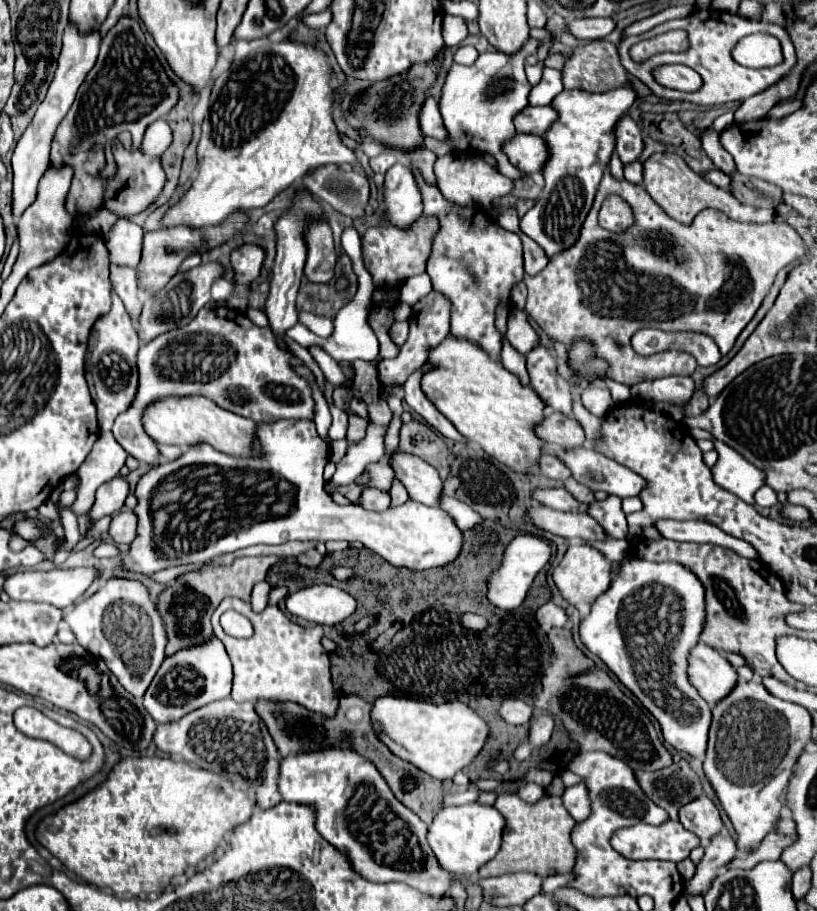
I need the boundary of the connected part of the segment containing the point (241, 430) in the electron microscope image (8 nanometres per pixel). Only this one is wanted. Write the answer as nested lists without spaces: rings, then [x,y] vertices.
[[[185,395],[185,397],[159,397],[147,409],[143,411],[143,429],[149,437],[153,437],[155,443],[165,445],[177,445],[185,449],[193,443],[211,443],[215,449],[221,449],[225,453],[237,453],[237,455],[249,455],[251,447],[251,435],[255,429],[255,423],[251,419],[245,419],[241,415],[235,415],[231,411],[221,409],[211,399],[201,395]]]

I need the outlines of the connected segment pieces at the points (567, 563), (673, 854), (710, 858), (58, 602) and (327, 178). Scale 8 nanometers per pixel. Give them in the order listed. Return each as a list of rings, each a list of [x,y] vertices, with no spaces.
[[[571,545],[563,557],[563,561],[559,563],[559,567],[553,571],[553,581],[561,593],[561,597],[575,606],[580,612],[582,618],[585,618],[591,610],[591,603],[605,593],[605,589],[609,589],[611,585],[611,565],[609,561],[605,561],[605,557],[601,557],[601,553],[597,553],[597,549],[589,547],[589,545]]]
[[[669,819],[669,821],[661,823],[661,825],[641,823],[641,825],[633,825],[633,827],[619,829],[619,831],[613,835],[611,845],[613,845],[621,855],[625,855],[627,859],[661,859],[661,861],[679,863],[679,861],[683,861],[683,859],[689,857],[691,849],[699,847],[699,839],[697,839],[691,831],[685,831],[679,821],[671,821],[671,819]]]
[[[725,831],[717,833],[717,837],[711,839],[711,845],[705,847],[705,857],[697,865],[693,879],[687,883],[687,891],[705,893],[705,889],[709,889],[713,881],[713,875],[717,875],[717,871],[725,867],[735,857],[735,853],[737,853],[737,847],[733,837]]]
[[[77,567],[77,569],[51,569],[51,571],[17,571],[5,577],[3,591],[15,601],[43,601],[59,609],[71,607],[81,593],[99,577],[95,567]]]
[[[323,165],[311,175],[305,175],[303,185],[339,213],[351,219],[363,217],[369,199],[367,177],[355,171],[343,171],[339,165]]]

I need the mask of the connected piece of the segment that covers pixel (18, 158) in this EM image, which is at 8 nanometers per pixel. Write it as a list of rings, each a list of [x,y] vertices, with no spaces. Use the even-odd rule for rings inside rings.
[[[71,21],[65,27],[65,35],[63,35],[63,51],[59,55],[59,67],[55,71],[55,79],[47,91],[45,101],[39,105],[33,121],[29,123],[29,127],[25,129],[25,133],[21,135],[15,151],[13,151],[13,215],[19,217],[35,199],[37,199],[37,187],[41,177],[45,175],[45,171],[49,169],[49,141],[53,139],[53,129],[57,129],[57,125],[61,123],[61,119],[69,113],[77,89],[81,87],[85,75],[93,69],[95,61],[97,61],[97,53],[99,53],[99,43],[101,43],[101,35],[99,31],[87,31],[83,33],[77,25],[73,25]]]

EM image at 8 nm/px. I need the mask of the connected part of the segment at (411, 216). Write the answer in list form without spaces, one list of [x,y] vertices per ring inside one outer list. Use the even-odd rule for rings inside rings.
[[[395,163],[385,173],[383,189],[383,215],[385,219],[401,229],[409,231],[423,213],[421,193],[417,193],[417,183],[405,165]]]

